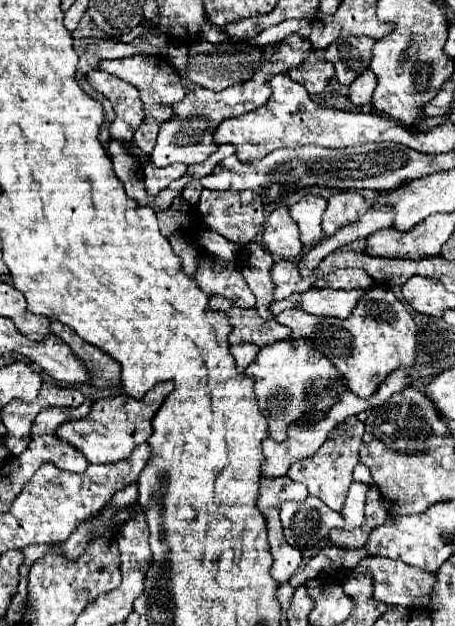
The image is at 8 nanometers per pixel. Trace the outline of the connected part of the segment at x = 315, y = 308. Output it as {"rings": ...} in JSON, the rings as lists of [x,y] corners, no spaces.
{"rings":[[[309,288],[307,292],[291,294],[287,300],[273,302],[271,312],[281,314],[287,308],[299,308],[313,316],[333,316],[333,318],[349,318],[353,308],[357,306],[359,298],[367,292],[367,288],[361,290],[315,290]]]}

